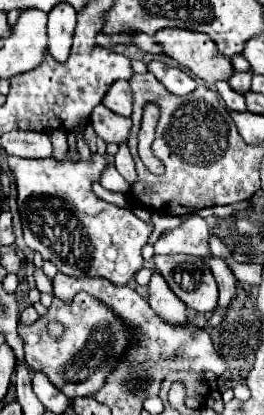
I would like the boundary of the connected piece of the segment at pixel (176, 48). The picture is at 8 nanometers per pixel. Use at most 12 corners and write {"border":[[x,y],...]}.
{"border":[[161,29],[165,55],[207,83],[233,75],[203,33]]}

